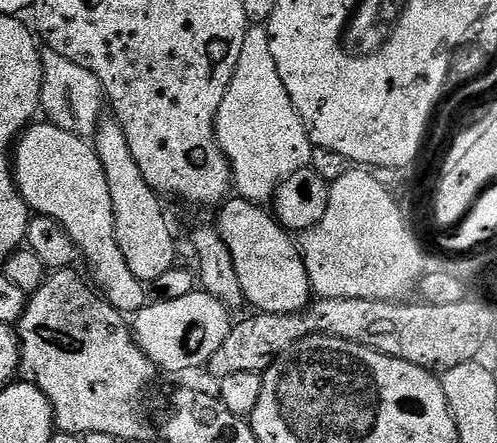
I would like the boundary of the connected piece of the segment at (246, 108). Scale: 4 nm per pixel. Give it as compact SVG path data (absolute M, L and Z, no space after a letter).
M248 40L245 51L241 55L235 76L231 78L231 86L223 96L219 114L215 116L215 139L223 148L227 162L231 165L233 189L244 201L263 203L263 200L274 198L276 189L285 178L304 168L310 162L313 146L309 135L303 130L297 111L277 75L277 67L273 63L270 40Z

